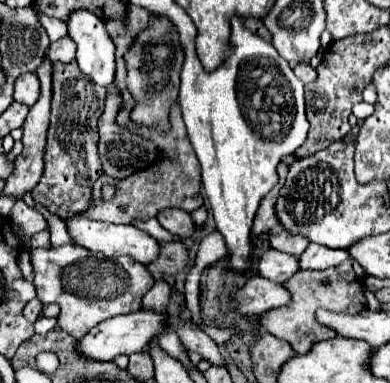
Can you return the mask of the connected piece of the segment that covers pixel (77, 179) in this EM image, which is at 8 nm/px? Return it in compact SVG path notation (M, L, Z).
M75 61L53 65L53 103L45 149L45 171L33 189L33 199L51 213L57 213L61 219L89 207L91 183L101 175L101 161L97 155L97 119L103 111L103 101L105 89L95 85L89 77L83 77Z

